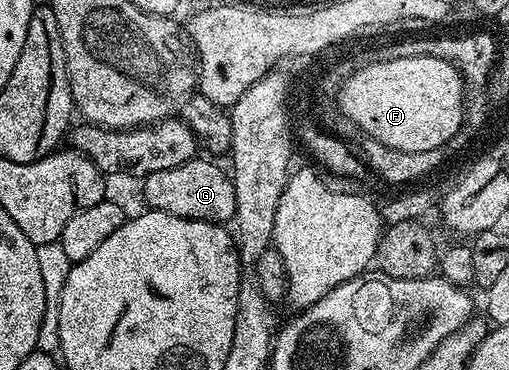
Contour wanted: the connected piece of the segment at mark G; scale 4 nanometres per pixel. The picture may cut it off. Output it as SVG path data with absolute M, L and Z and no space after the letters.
M198 155L192 161L179 167L171 167L167 171L155 171L140 182L141 197L150 209L158 209L167 215L186 217L196 221L212 221L229 223L236 218L235 187L233 178L225 173L213 161L204 161Z

